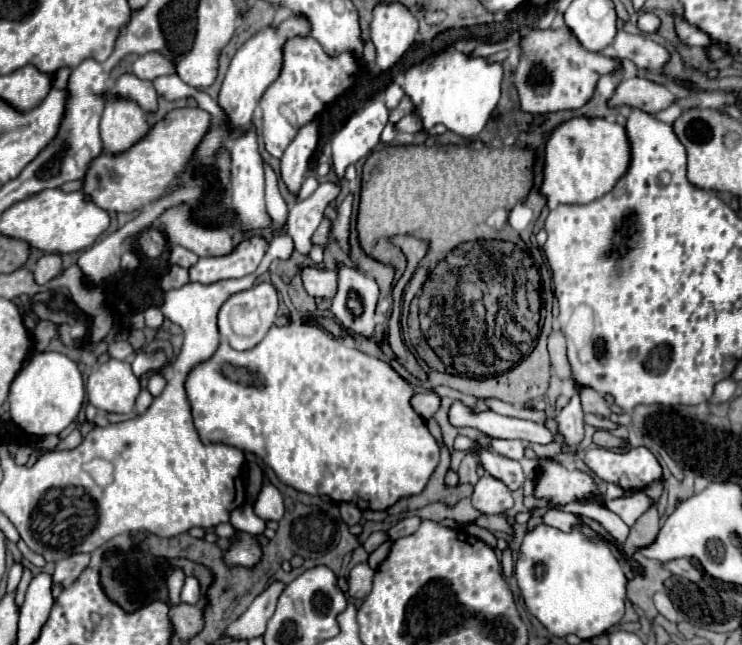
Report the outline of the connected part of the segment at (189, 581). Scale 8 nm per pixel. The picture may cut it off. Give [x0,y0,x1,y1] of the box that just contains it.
[182,577,200,605]

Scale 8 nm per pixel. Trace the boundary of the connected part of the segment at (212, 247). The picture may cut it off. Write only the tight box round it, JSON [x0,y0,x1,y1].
[158,207,234,257]

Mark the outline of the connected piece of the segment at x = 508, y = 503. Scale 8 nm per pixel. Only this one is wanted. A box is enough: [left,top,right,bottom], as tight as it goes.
[472,473,512,515]

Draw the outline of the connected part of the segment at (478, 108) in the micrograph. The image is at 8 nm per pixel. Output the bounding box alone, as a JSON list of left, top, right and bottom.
[404,49,504,137]

